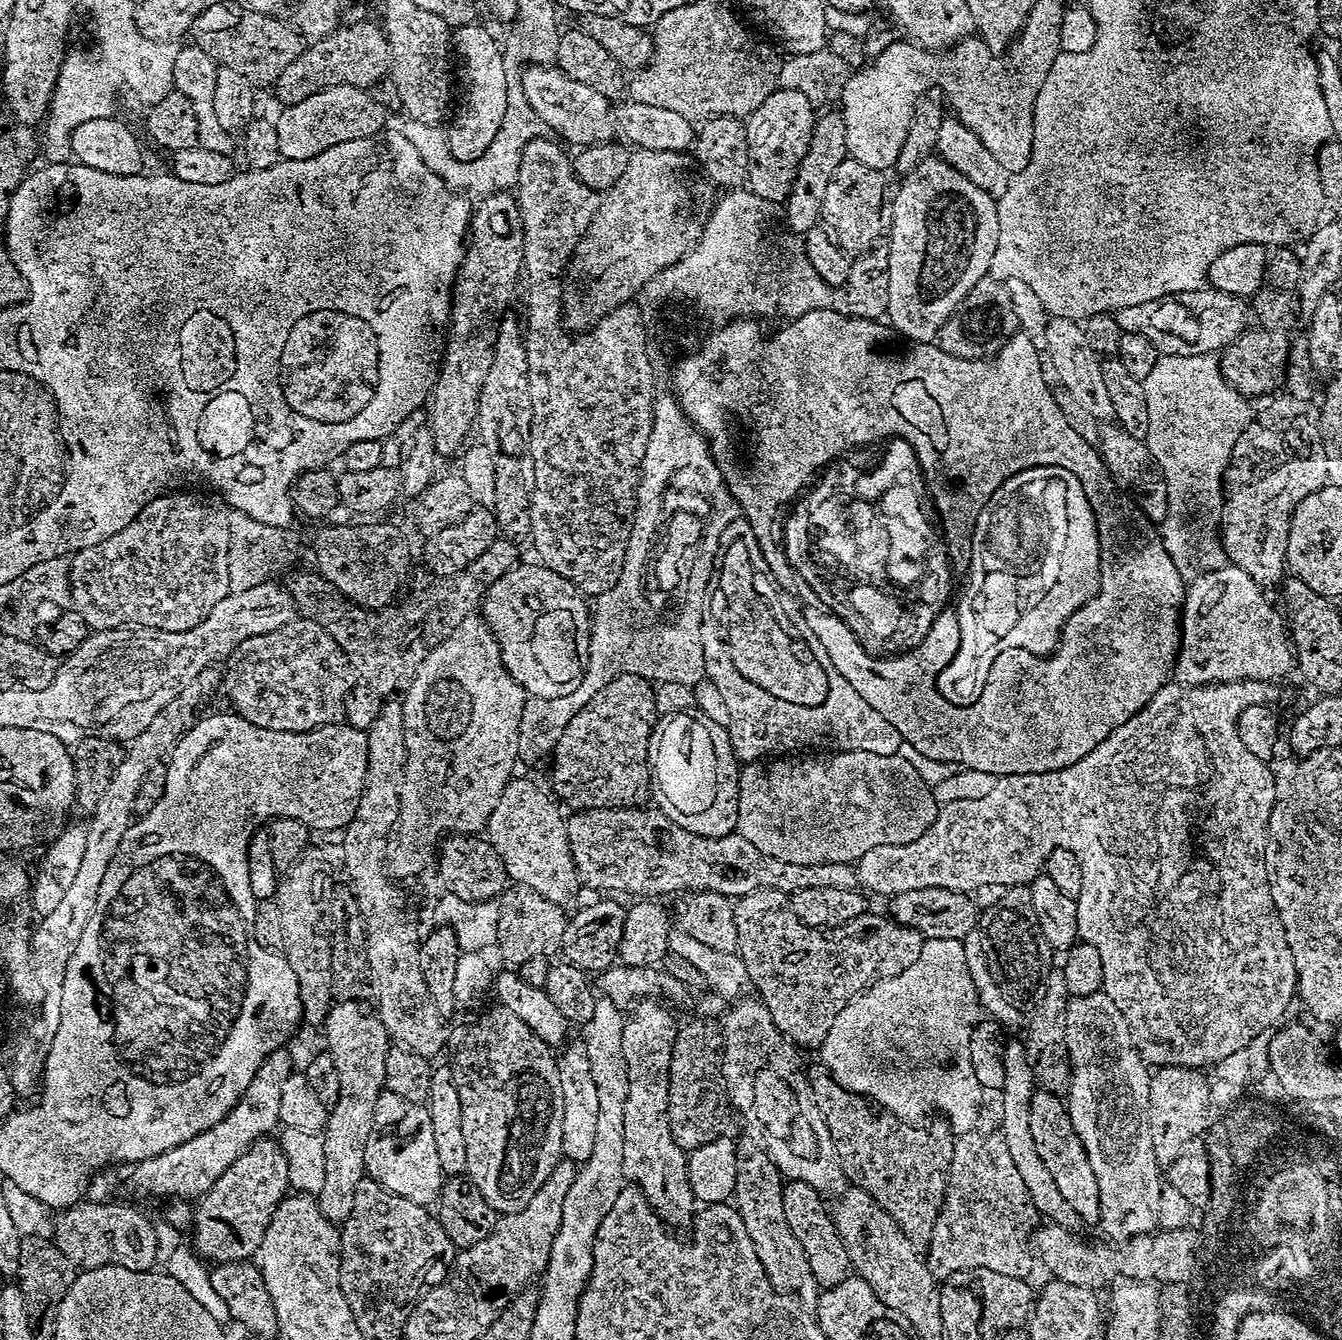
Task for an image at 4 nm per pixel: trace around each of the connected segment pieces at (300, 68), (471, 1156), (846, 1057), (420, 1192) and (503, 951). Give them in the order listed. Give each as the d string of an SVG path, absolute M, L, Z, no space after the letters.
M360 20L357 24L345 23L337 27L335 32L319 38L305 47L304 53L274 82L274 88L280 91L285 105L297 104L302 98L310 98L310 94L318 94L318 90L326 90L330 86L358 86L368 88L376 84L392 68L393 45L379 23L371 24L368 20Z
M499 1011L486 1013L465 1030L460 1045L452 1052L450 1079L458 1090L458 1102L462 1108L462 1134L466 1137L468 1167L466 1176L472 1179L471 1187L480 1193L493 1213L519 1217L533 1207L532 1199L543 1190L556 1163L561 1163L564 1116L560 1113L553 1089L551 1092L547 1082L532 1073L532 1060L528 1057L528 1044L524 1041L524 1025L507 1011Z
M944 964L941 968L932 968L909 992L901 994L897 1000L892 1000L889 1004L884 1004L881 1008L876 1008L873 1012L864 1012L857 1018L853 1024L841 1023L833 1028L831 1036L828 1037L823 1045L824 1064L828 1067L827 1075L835 1080L838 1086L842 1086L853 1097L868 1098L864 1096L872 1096L871 1103L873 1105L881 1104L886 1111L897 1121L903 1122L905 1125L915 1125L917 1122L923 1121L923 1116L928 1116L931 1112L941 1112L945 1116L943 1118L946 1124L953 1128L955 1133L968 1134L968 1131L975 1126L980 1120L980 1099L982 1093L978 1086L978 1077L974 1075L974 1066L970 1058L970 1046L972 1045L972 1034L976 1031L980 1020L980 996L976 993L976 984L972 981L972 976L960 964Z
M427 1119L416 1124L404 1120L396 1128L377 1133L367 1144L365 1173L387 1195L394 1195L418 1208L435 1207L444 1190L444 1175L435 1152L434 1132Z
M519 886L509 887L503 893L498 901L498 907L500 913L494 916L497 928L495 951L500 952L501 958L504 959L503 967L529 982L536 982L539 976L540 979L547 977L550 971L548 959L555 952L557 955L561 951L566 940L564 910L542 899L529 888Z

